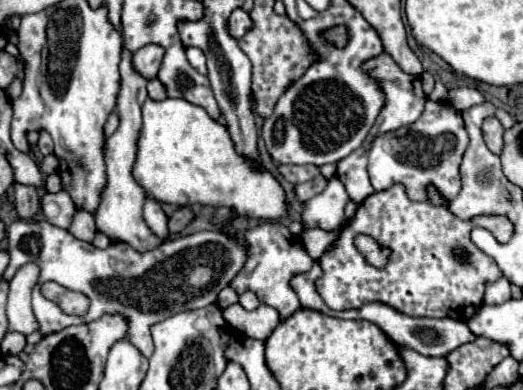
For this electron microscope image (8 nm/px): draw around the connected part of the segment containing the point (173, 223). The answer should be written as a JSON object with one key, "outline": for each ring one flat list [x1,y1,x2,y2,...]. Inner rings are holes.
{"outline":[[184,207,184,209,176,211,176,213,170,217,170,231,172,231,172,233,182,231,182,229,192,221,192,217,194,217,194,213,192,213,190,207]]}

